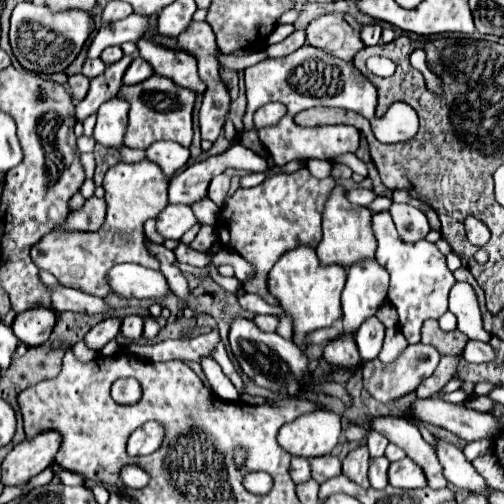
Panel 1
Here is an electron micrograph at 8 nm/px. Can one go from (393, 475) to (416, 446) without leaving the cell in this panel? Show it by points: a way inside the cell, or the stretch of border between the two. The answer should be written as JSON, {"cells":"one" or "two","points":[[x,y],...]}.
{"cells":"two","points":[[407,457],[410,457],[422,468],[426,475],[427,485]]}

